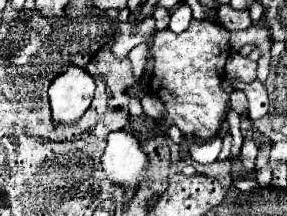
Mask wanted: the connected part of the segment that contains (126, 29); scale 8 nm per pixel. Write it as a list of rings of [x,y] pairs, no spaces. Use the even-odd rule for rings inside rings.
[[[151,16],[137,22],[137,24],[133,24],[133,22],[119,24],[119,28],[115,32],[115,42],[111,46],[113,56],[117,56],[117,58],[127,56],[137,44],[149,42],[153,32],[155,32],[155,20]]]

